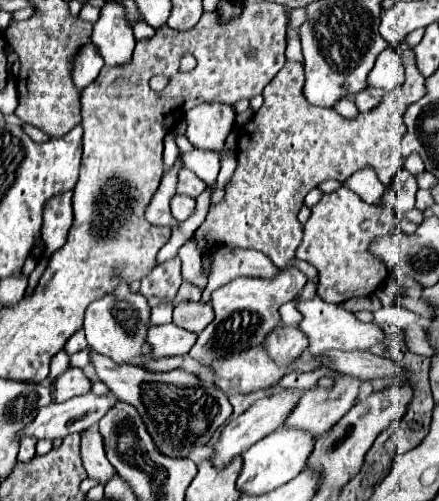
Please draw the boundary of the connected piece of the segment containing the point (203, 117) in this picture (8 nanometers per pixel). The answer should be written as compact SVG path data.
M200 104L186 112L186 138L196 150L218 152L232 130L236 112L228 104Z

